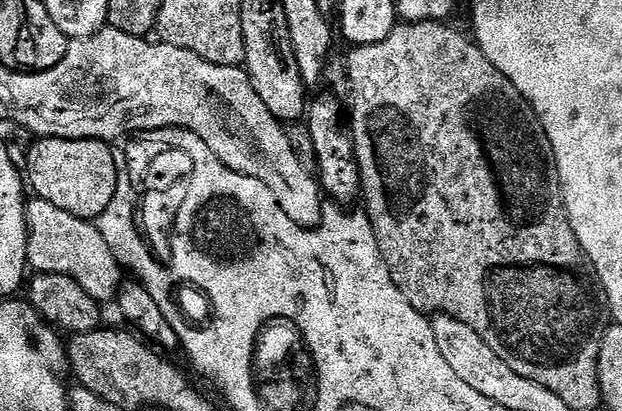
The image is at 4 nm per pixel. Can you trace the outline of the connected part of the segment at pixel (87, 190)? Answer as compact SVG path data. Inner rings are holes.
M37 137L35 141L27 147L26 153L28 153L28 174L26 170L26 182L30 187L31 193L35 197L46 200L50 204L54 204L54 208L62 208L62 212L70 212L70 216L78 216L79 218L86 218L89 220L100 220L104 213L109 209L113 209L116 201L116 189L120 183L120 176L122 173L121 167L116 167L116 158L118 162L118 154L112 151L113 147L107 142L99 142L97 138L42 138Z

